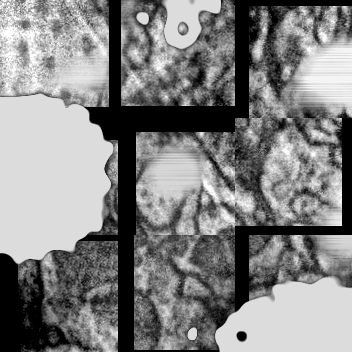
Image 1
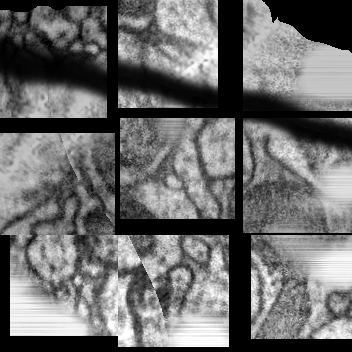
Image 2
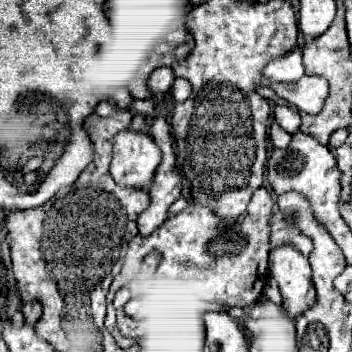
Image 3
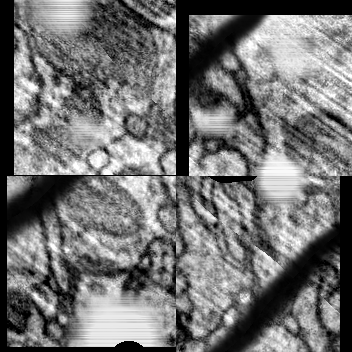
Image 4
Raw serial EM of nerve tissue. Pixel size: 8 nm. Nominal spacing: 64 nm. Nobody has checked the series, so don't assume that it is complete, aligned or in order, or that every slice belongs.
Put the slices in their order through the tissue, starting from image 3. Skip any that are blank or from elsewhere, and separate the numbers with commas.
3, 2, 4, 1

